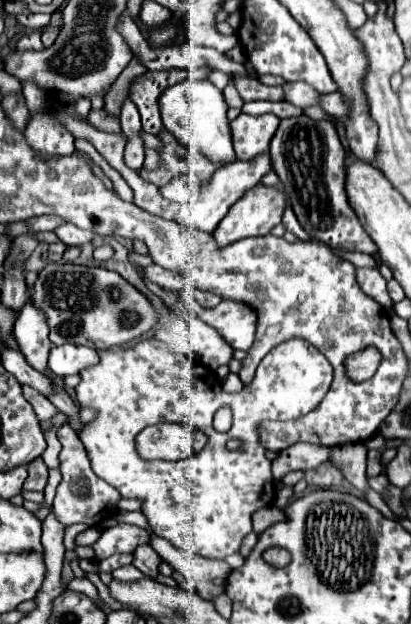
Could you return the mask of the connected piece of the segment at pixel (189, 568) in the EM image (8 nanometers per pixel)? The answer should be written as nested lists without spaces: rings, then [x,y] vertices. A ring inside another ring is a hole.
[[[151,535],[151,547],[159,553],[163,561],[167,561],[173,569],[177,569],[181,575],[191,577],[197,585],[197,593],[203,599],[215,599],[223,587],[215,585],[213,579],[221,577],[227,579],[231,573],[231,567],[225,561],[215,561],[215,559],[205,559],[199,555],[189,555],[181,549],[175,549],[171,543],[165,539]]]

